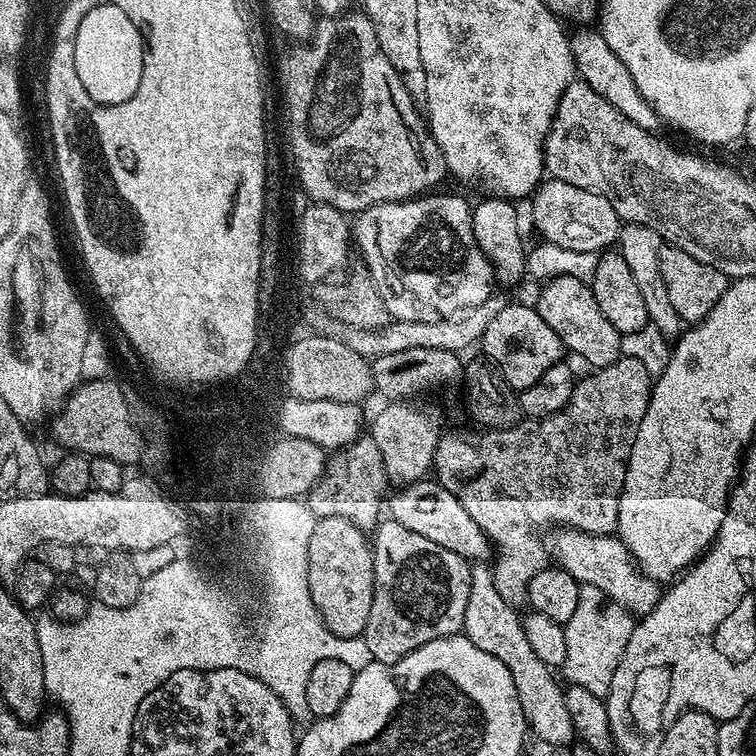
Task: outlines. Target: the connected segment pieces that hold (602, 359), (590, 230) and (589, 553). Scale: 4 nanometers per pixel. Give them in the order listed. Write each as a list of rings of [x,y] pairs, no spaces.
[[[555,276],[543,285],[540,297],[534,301],[536,313],[558,334],[565,349],[576,356],[581,356],[593,369],[610,366],[622,354],[620,351],[620,332],[610,326],[606,314],[598,310],[598,302],[592,296],[589,285],[568,276]]]
[[[545,179],[531,197],[532,220],[543,239],[565,247],[566,250],[588,251],[597,254],[611,249],[620,239],[622,221],[602,194],[570,186],[570,182]]]
[[[557,527],[556,532],[546,540],[551,559],[566,574],[570,574],[579,584],[589,584],[602,590],[615,604],[639,618],[659,602],[662,588],[651,580],[645,572],[636,567],[636,562],[628,552],[628,547],[615,535],[595,536],[593,532],[580,532],[577,528]]]

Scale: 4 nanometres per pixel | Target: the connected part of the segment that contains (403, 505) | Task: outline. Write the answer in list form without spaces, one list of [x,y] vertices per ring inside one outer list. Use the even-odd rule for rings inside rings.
[[[423,478],[410,483],[403,490],[396,492],[386,500],[386,512],[391,520],[406,526],[406,530],[414,530],[414,534],[422,534],[422,538],[430,538],[430,542],[438,542],[438,546],[446,546],[446,550],[454,550],[454,554],[463,556],[472,562],[484,562],[490,556],[490,541],[487,534],[462,510],[462,504],[450,494],[440,483],[432,478]]]

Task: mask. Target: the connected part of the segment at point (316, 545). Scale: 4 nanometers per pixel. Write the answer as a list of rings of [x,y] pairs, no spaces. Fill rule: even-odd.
[[[346,518],[317,519],[308,547],[308,589],[322,622],[330,631],[342,638],[363,637],[366,618],[370,618],[370,606],[374,602],[376,583],[372,545],[369,537],[358,526],[354,526],[354,522],[346,522]]]

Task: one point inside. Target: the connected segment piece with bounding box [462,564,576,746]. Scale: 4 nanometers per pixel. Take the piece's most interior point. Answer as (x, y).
(492, 624)

